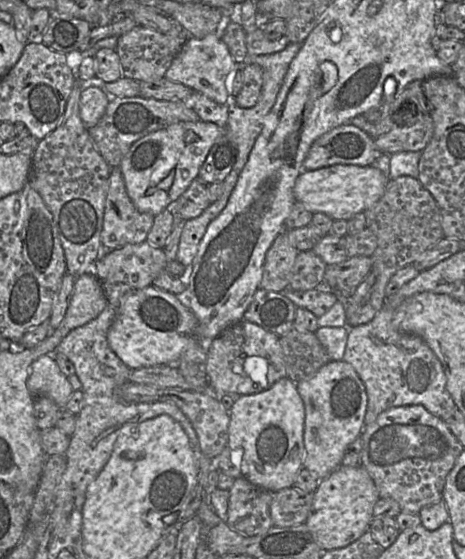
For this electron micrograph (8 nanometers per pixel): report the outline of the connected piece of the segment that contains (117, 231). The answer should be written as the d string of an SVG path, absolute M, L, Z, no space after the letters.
M112 168L101 233L103 252L147 241L154 218L155 216L135 208L127 195L120 169Z

